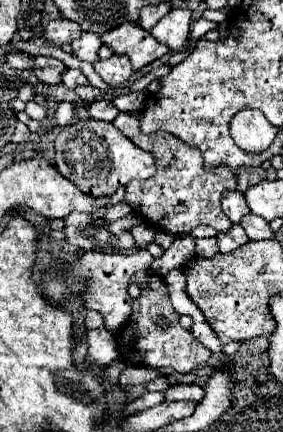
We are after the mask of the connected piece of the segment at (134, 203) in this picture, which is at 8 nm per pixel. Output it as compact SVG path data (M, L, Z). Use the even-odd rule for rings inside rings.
M120 112L114 118L116 128L122 130L122 134L128 136L136 146L152 152L156 160L156 174L152 178L132 180L126 186L126 202L132 206L132 210L140 212L148 226L168 230L176 236L182 232L190 232L198 224L208 224L218 232L228 230L230 220L226 214L222 214L218 200L226 188L236 188L234 172L228 166L206 168L200 150L168 132L144 134L138 122L140 120L132 116L132 112Z

